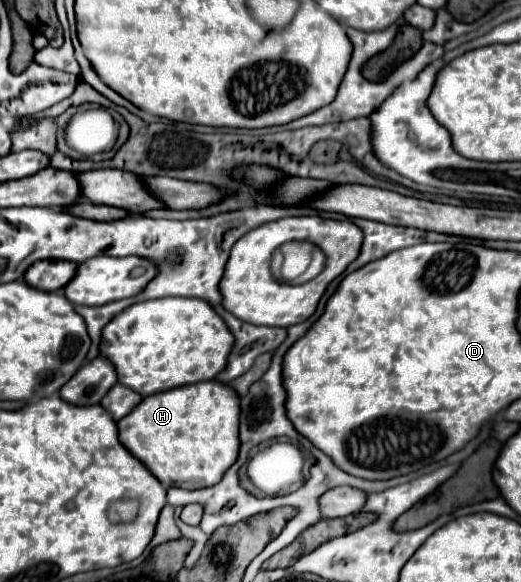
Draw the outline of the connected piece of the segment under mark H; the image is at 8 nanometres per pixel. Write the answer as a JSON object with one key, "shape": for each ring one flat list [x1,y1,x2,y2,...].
{"shape":[[205,381,193,383,185,387,177,387,173,391,163,391,145,397,129,415,125,415,119,427,121,443,147,465,147,469,165,485,165,487,183,487,183,489,199,489,211,487,225,471,237,461,239,453,239,395,231,385,221,381]]}

